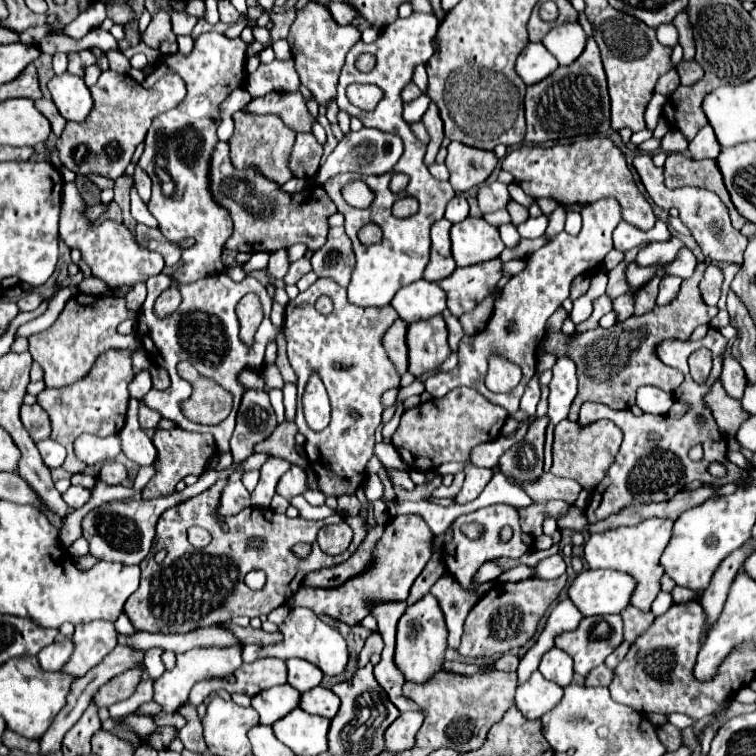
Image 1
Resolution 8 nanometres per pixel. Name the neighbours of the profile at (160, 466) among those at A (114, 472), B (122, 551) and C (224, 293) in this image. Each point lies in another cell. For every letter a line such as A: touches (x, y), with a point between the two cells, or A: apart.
A: apart
B: touches (158, 496)
C: touches (203, 433)

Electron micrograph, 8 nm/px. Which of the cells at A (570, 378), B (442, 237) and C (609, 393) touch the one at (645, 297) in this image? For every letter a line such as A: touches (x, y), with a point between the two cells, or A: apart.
A: apart
B: apart
C: touches (645, 312)

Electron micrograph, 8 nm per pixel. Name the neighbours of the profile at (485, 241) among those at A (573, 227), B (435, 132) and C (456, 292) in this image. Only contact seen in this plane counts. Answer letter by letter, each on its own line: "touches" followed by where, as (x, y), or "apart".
A: apart
B: apart
C: touches (477, 262)

